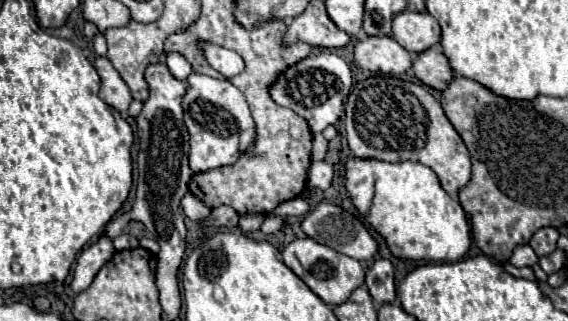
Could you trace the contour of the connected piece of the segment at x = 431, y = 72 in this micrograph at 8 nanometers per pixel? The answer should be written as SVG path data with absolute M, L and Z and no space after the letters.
M435 44L433 48L421 52L413 58L413 72L423 84L427 84L435 90L445 90L455 76L453 68L449 66L449 60L443 54L443 48L439 44Z

